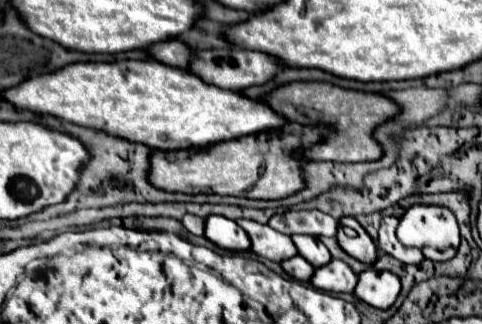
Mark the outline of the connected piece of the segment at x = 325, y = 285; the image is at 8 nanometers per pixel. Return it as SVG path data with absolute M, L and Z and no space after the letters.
M333 259L327 265L315 269L311 283L313 287L329 293L353 293L357 285L357 275L347 263Z

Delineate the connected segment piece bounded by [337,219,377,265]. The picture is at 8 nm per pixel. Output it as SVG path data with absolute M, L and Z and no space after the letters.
M343 219L343 221L357 229L357 237L355 237L355 239L347 237L347 235L343 233L343 229L339 227L339 231L337 231L337 241L339 241L341 249L343 249L347 255L355 257L357 261L371 265L371 263L377 259L377 247L375 247L373 239L367 235L367 231L365 231L355 219Z

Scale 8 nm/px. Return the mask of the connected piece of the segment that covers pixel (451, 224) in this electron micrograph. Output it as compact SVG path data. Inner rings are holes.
M413 205L403 215L403 219L397 227L397 237L403 245L421 249L423 255L427 259L433 259L433 261L447 261L447 259L455 257L455 253L459 249L459 227L457 227L453 213L449 209L435 207L435 205L427 205L427 207Z

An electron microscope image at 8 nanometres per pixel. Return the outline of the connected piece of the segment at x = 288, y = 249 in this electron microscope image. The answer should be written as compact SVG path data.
M237 219L237 223L249 235L251 251L257 253L259 257L279 263L279 261L285 261L285 259L297 255L297 247L289 235L283 235L283 233L271 229L269 225L261 225L261 223L249 221L249 219Z

